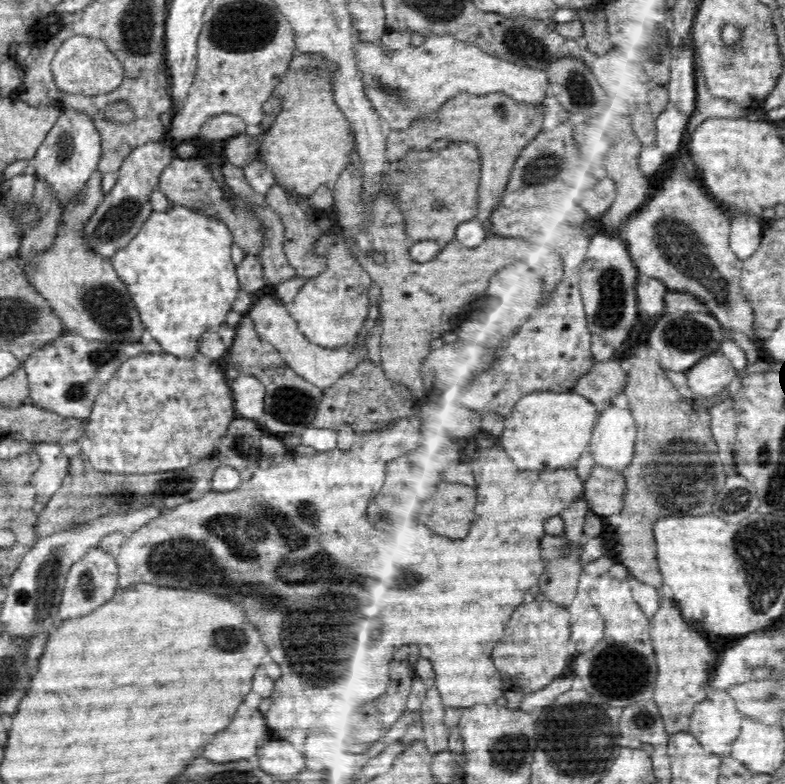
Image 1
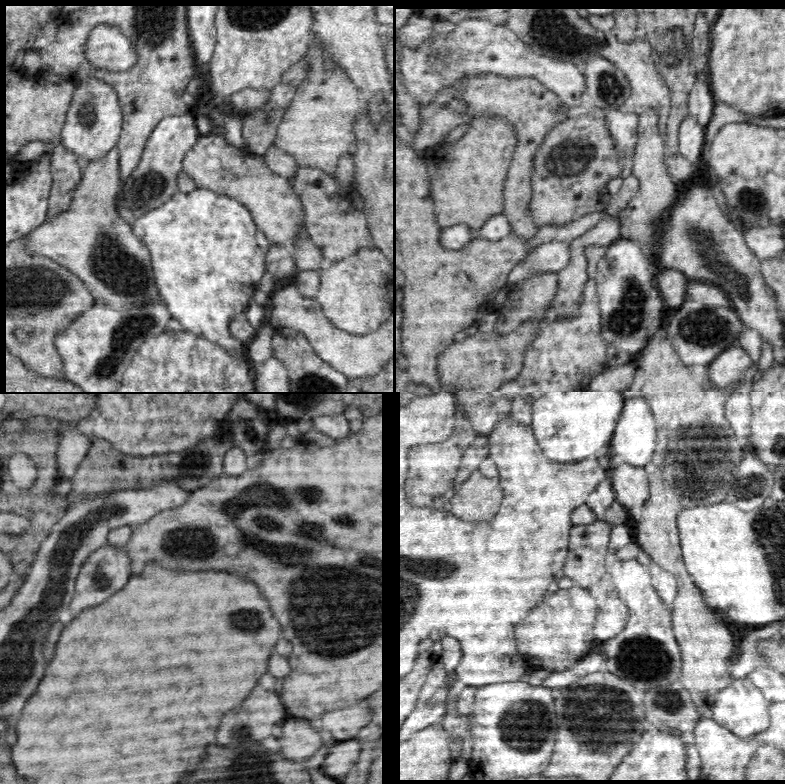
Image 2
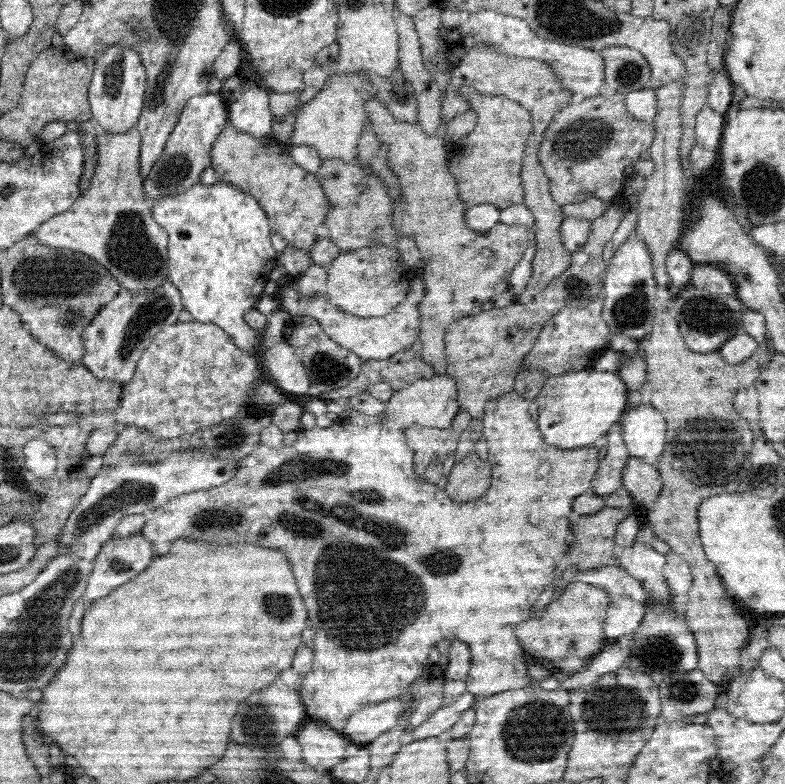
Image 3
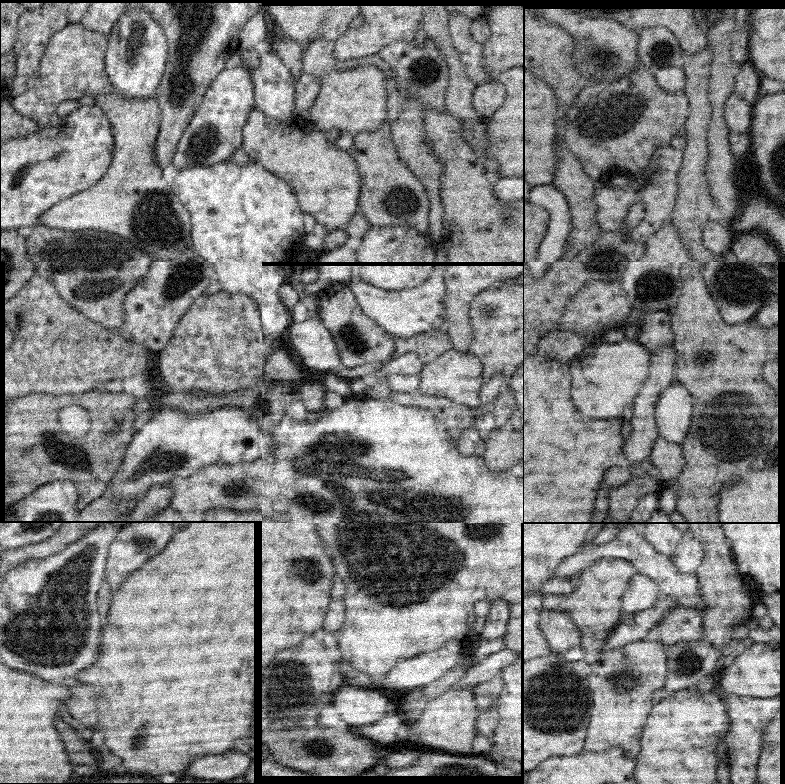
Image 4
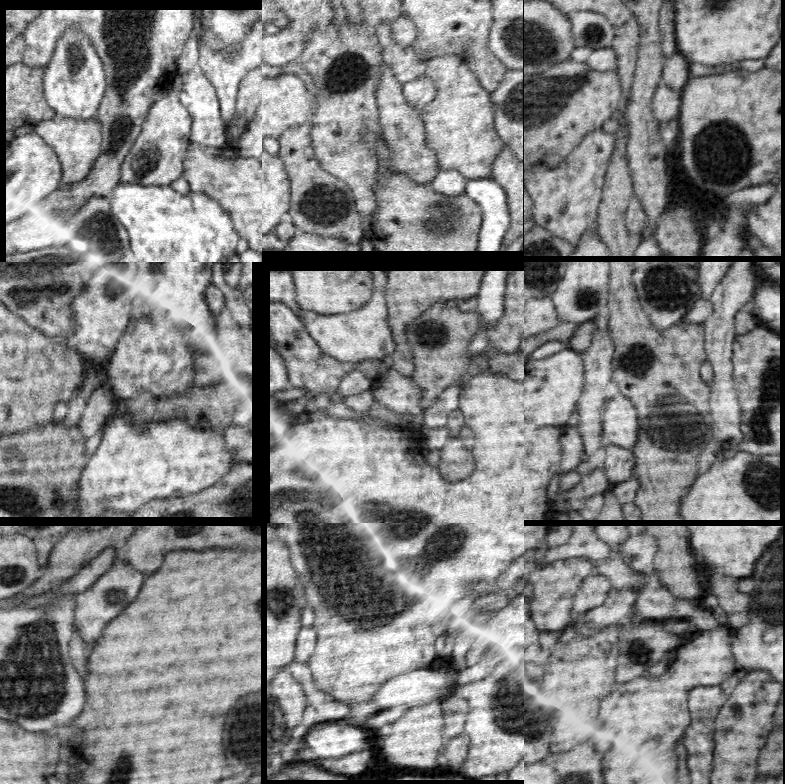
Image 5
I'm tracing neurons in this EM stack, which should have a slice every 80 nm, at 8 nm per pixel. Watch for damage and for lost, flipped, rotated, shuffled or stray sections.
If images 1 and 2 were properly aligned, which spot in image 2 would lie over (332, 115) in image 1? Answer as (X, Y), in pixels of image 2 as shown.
(351, 96)

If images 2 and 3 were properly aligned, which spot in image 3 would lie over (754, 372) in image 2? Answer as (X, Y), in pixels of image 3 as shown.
(760, 359)

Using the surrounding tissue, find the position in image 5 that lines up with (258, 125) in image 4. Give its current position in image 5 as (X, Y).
(192, 153)

